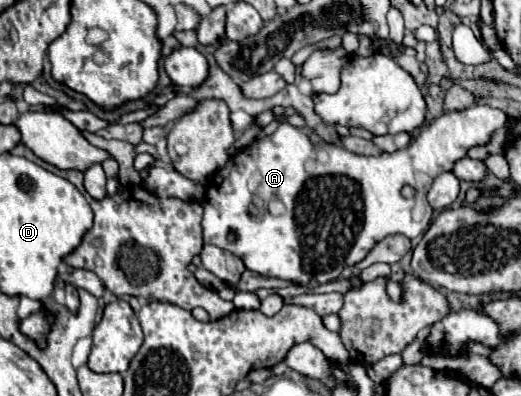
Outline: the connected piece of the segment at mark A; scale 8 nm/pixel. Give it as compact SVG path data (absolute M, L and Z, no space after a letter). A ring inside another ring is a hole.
M477 104L475 108L463 112L439 116L431 124L421 126L407 148L383 152L379 156L361 156L331 142L313 144L303 130L281 122L271 136L257 138L253 144L239 150L235 156L231 156L227 166L211 178L211 186L205 194L207 202L201 224L203 240L233 252L243 260L247 270L269 278L291 280L303 286L331 282L343 272L345 266L355 266L361 262L377 240L383 240L389 234L403 234L407 238L417 238L423 234L433 218L433 208L425 198L427 190L431 188L431 180L441 172L453 170L453 164L463 158L471 146L489 142L489 136L501 128L505 120L505 112L487 104ZM405 184L411 184L417 192L411 200L401 196L401 188ZM273 200L283 206L279 214L269 210ZM229 232L235 232L235 242L229 240Z

